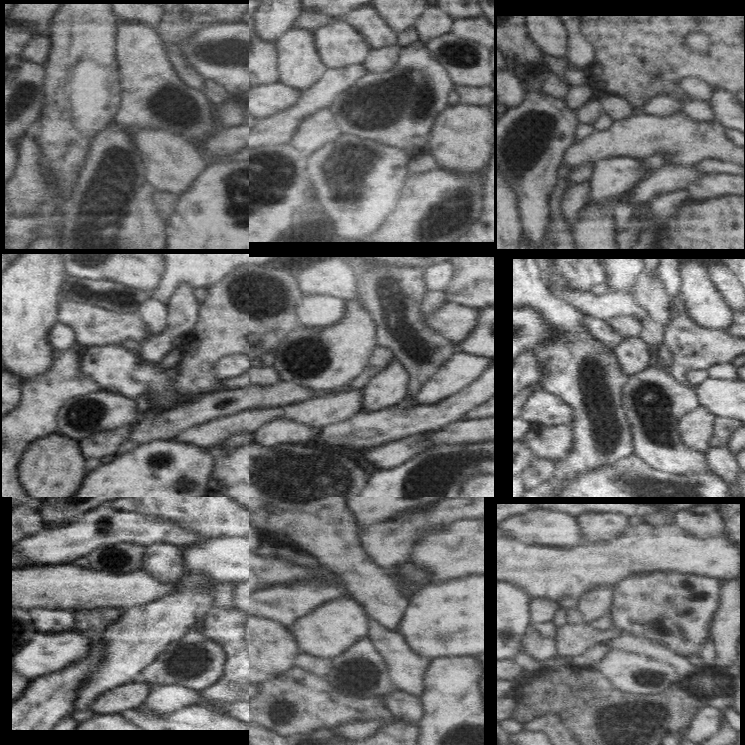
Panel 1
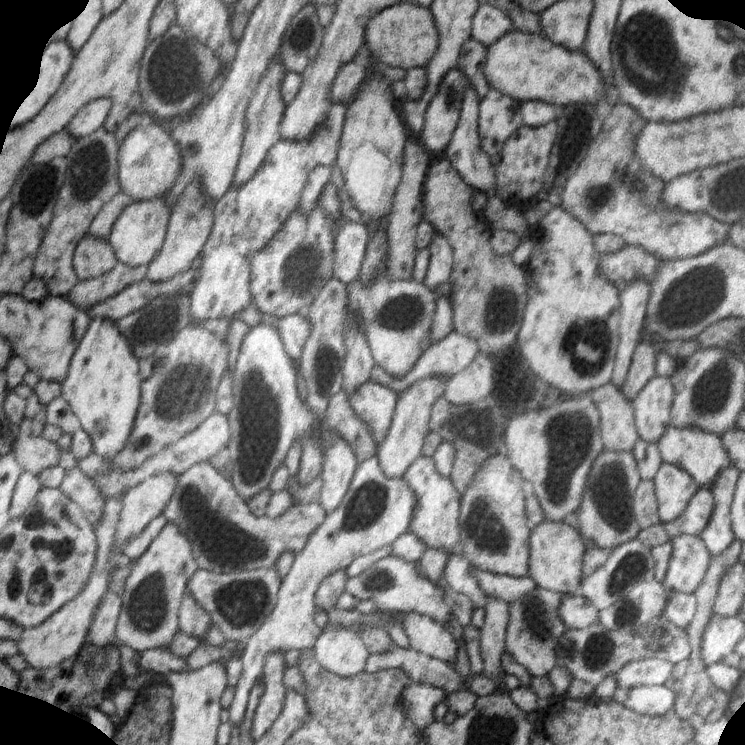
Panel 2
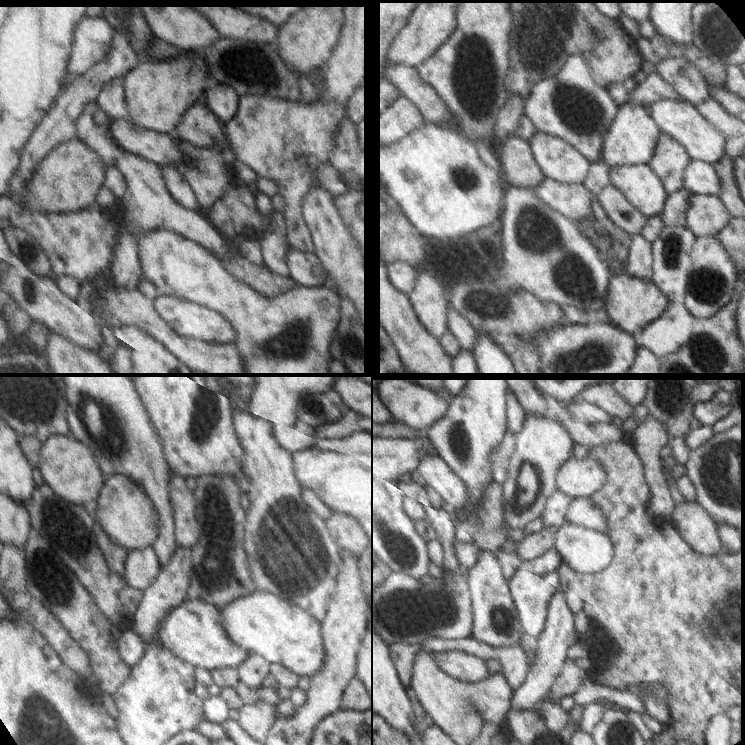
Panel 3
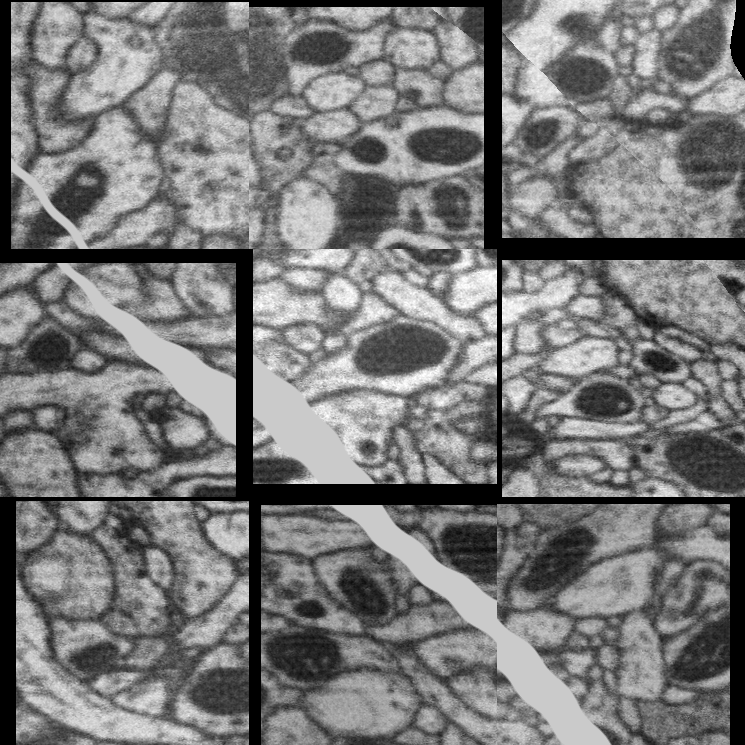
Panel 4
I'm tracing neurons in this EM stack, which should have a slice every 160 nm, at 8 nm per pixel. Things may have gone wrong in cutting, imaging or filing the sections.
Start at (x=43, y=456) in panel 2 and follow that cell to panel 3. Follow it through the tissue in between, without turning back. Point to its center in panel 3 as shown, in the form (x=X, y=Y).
(x=255, y=721)

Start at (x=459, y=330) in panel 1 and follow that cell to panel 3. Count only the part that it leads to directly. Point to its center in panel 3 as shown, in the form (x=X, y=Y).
(x=422, y=353)

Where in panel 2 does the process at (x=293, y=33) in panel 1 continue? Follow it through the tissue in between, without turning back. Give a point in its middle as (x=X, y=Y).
(x=700, y=453)

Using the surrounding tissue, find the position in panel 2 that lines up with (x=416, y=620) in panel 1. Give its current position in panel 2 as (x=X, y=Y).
(x=122, y=323)

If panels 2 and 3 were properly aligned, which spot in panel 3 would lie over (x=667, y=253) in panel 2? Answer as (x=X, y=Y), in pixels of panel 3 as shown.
(x=426, y=55)

